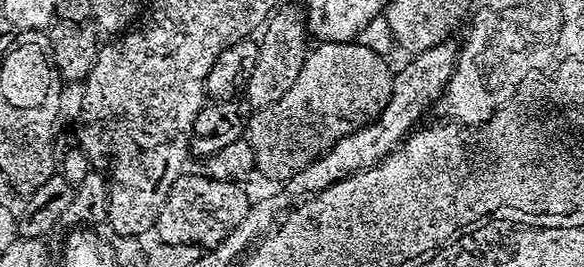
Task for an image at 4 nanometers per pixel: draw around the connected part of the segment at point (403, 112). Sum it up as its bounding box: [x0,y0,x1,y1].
[284,41,460,199]

